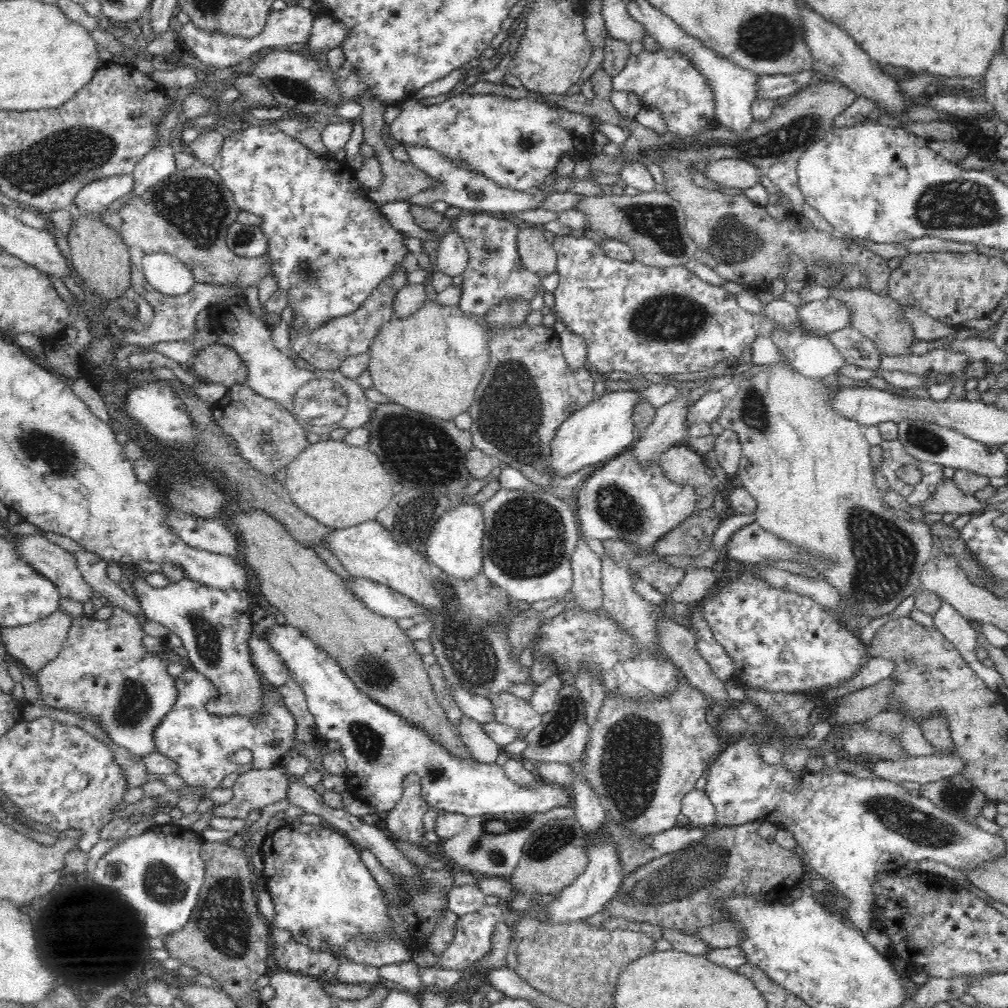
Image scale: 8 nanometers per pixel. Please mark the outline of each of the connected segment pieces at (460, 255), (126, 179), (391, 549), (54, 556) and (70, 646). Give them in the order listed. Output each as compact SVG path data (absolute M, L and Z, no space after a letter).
M456 225L448 227L446 234L438 239L440 246L436 252L433 271L442 272L452 278L463 275L469 264L469 250Z
M130 173L98 179L83 186L73 202L81 212L104 212L114 200L126 196L134 184L134 175Z
M376 519L361 522L351 528L336 529L324 544L324 548L330 550L350 574L388 585L421 607L419 616L414 616L418 623L437 615L438 622L434 624L434 632L429 640L432 642L434 656L452 687L460 687L490 699L492 696L506 694L520 684L534 688L538 685L532 679L531 668L526 668L520 662L520 656L514 656L512 642L508 638L510 624L519 611L510 604L510 595L503 588L494 585L485 574L480 572L469 579L448 574L440 566L429 562L425 553L416 550L411 544L397 541L392 532Z
M42 535L22 536L19 544L16 544L16 549L32 567L47 576L58 587L59 593L63 598L70 598L70 600L80 602L80 604L90 602L94 598L96 592L84 578L83 572L80 571L80 563L76 560L74 553L68 552L62 546L54 544L54 542L50 542L48 538Z
M113 608L107 620L98 620L93 616L74 618L68 638L64 641L58 656L45 664L34 675L39 686L39 701L54 710L62 710L78 715L102 728L112 745L120 747L142 758L157 752L156 730L163 724L168 712L178 700L176 677L168 672L169 661L159 652L150 652L144 646L146 631L135 616Z

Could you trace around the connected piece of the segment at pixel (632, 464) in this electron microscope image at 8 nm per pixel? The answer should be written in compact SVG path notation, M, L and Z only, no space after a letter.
M631 447L609 459L593 471L578 487L574 496L575 514L579 524L579 533L584 540L621 540L637 548L637 556L652 556L656 553L656 544L666 537L683 520L698 512L698 502L703 496L690 483L680 483L667 476L658 460L645 461L636 456Z

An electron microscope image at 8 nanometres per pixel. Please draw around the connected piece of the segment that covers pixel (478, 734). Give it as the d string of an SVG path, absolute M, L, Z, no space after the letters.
M466 714L459 718L459 722L458 733L475 759L480 763L496 762L502 748L492 741L484 726Z

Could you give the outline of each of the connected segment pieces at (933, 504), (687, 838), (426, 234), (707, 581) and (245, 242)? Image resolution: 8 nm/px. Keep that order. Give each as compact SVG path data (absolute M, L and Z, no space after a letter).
M943 478L934 494L924 502L924 512L945 512L970 513L972 510L982 510L988 504L978 500L975 496L970 498L957 487L957 484L950 478Z
M691 825L670 828L670 830L661 832L653 838L652 848L657 856L672 854L690 843L699 841L708 832L708 830Z
M408 201L388 202L380 208L385 219L402 234L408 233L408 236L419 238L421 241L432 241L438 237L433 231L422 230L413 219L409 211Z
M712 567L687 570L678 588L668 596L668 601L694 605L715 587L718 575Z
M235 222L228 228L226 240L228 248L240 257L256 259L269 252L268 237L260 226Z

